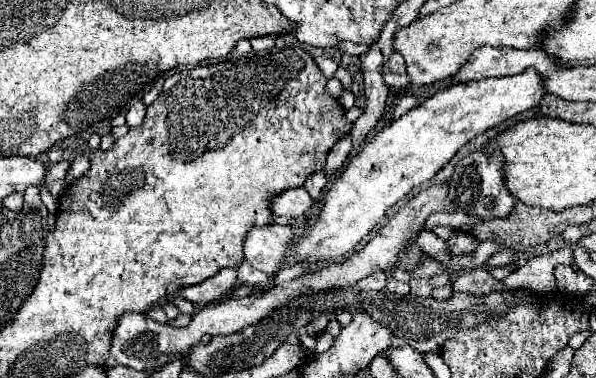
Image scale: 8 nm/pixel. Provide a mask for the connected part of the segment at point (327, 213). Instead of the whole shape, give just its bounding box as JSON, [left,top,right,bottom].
[293,69,543,263]

